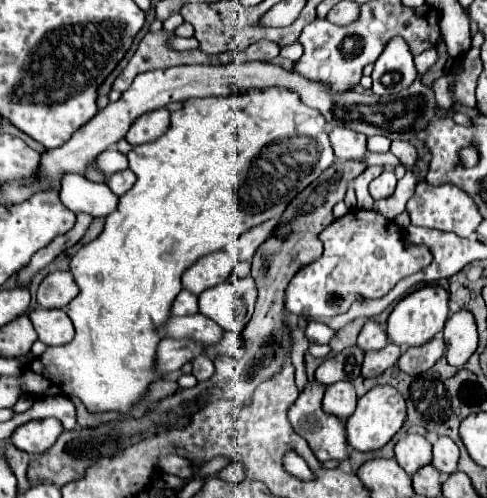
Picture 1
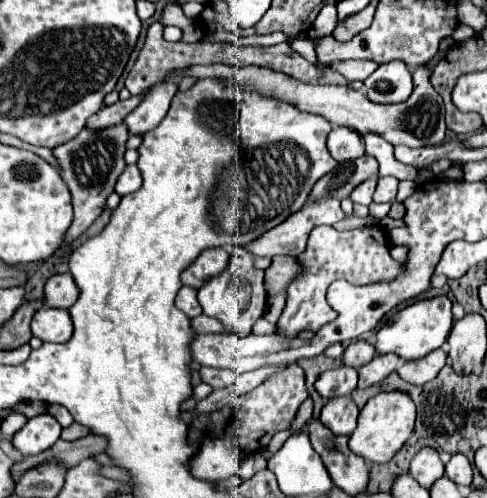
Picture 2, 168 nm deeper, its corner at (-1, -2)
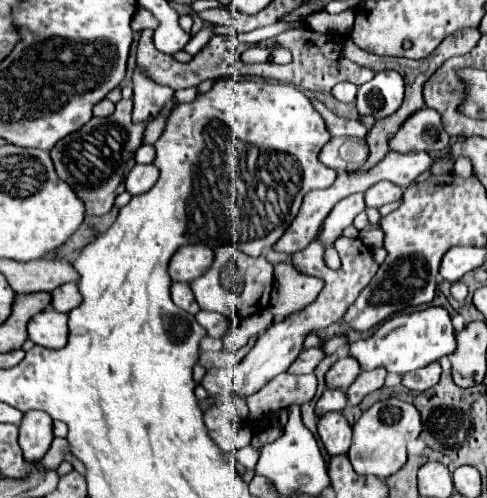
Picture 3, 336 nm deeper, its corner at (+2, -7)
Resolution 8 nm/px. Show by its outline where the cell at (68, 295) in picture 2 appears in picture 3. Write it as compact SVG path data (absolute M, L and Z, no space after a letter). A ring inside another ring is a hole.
M74 282L62 284L52 292L52 308L58 312L70 312L82 302L82 296L78 292L78 286Z

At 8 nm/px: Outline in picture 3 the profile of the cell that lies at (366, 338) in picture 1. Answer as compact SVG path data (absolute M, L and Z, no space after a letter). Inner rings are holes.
M340 358L326 374L326 386L328 388L342 388L348 390L348 386L356 380L356 376L360 374L360 364L352 358Z

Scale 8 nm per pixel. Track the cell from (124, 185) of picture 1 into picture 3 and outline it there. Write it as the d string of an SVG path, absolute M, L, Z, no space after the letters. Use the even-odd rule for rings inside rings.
M136 164L130 170L130 174L128 174L126 182L124 182L126 184L126 192L142 194L142 192L150 190L156 180L158 180L158 168L156 166L152 166L152 164L148 164L148 166Z

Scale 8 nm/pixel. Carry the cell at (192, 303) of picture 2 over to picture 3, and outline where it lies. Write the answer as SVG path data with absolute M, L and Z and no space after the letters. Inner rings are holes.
M172 282L172 288L170 288L170 294L172 294L172 300L178 308L190 312L190 314L198 314L200 312L200 306L198 302L194 300L194 294L190 290L190 284L182 284L182 282Z

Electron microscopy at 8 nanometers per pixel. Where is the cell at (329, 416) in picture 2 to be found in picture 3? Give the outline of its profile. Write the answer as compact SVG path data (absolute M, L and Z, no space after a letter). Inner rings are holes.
M328 412L318 420L320 440L330 456L346 454L352 442L352 426L342 416L342 412Z

